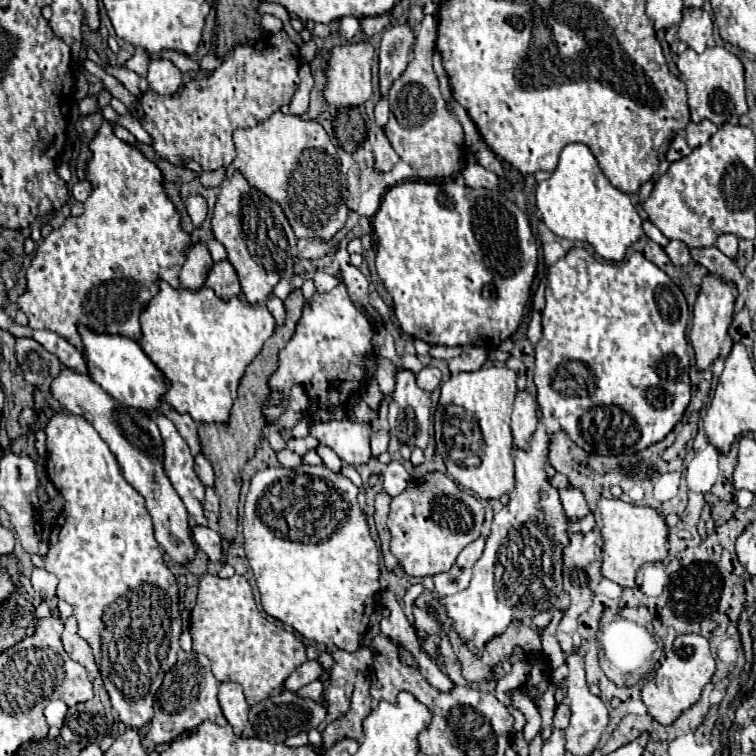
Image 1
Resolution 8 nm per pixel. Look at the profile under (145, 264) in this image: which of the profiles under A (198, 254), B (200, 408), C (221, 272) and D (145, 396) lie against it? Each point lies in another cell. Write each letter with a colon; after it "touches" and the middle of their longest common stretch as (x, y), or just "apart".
A: touches (182, 264)
B: touches (151, 300)
C: apart
D: touches (100, 333)

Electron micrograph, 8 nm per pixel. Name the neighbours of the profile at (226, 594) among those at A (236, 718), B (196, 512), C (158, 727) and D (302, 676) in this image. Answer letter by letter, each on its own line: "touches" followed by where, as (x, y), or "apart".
A: touches (241, 688)
B: apart
C: touches (210, 664)
D: touches (292, 672)

